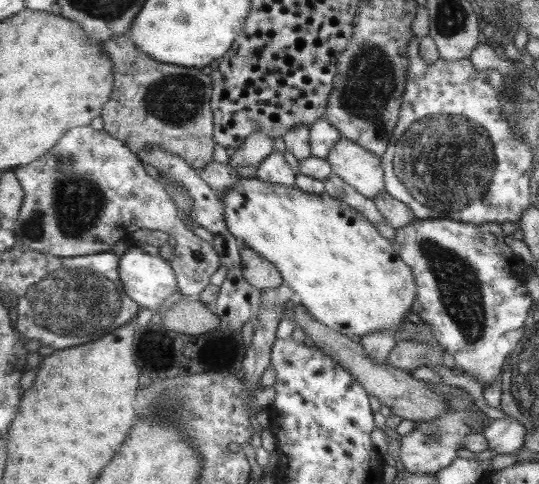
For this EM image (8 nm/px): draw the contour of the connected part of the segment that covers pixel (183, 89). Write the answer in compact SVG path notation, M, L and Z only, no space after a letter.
M127 33L125 36L113 37L102 43L113 64L113 92L110 99L102 107L100 118L102 130L111 137L118 138L135 154L151 146L174 153L182 157L191 169L200 171L212 160L211 153L214 139L211 139L211 109L212 80L203 75L200 68L189 68L180 65L164 64L147 57L134 44L134 39Z

